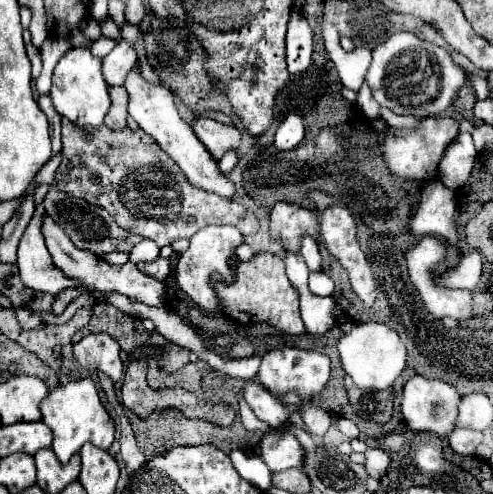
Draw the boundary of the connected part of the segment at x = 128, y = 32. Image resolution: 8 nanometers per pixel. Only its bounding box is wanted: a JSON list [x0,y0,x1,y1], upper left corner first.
[120,22,144,42]

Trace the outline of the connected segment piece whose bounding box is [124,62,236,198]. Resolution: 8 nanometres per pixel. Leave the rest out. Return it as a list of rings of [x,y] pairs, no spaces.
[[[136,62],[136,66],[126,76],[124,88],[128,92],[128,114],[180,166],[180,170],[184,172],[184,176],[188,178],[188,182],[194,184],[194,186],[198,186],[198,188],[214,190],[216,194],[222,194],[224,198],[232,198],[234,192],[236,192],[234,184],[218,170],[218,162],[212,160],[212,156],[208,154],[208,150],[204,148],[204,144],[196,138],[194,130],[180,118],[180,114],[176,110],[176,104],[174,104],[172,92],[166,86],[162,86],[162,84],[154,84],[154,82],[144,80],[142,78],[142,66],[140,66],[140,62]]]

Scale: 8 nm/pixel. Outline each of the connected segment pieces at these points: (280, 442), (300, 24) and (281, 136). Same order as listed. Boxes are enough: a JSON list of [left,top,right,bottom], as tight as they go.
[[260,428,302,472],[286,12,312,74],[274,114,304,150]]

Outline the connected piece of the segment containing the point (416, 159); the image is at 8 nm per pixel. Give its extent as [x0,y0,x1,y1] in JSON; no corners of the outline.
[380,118,458,182]

